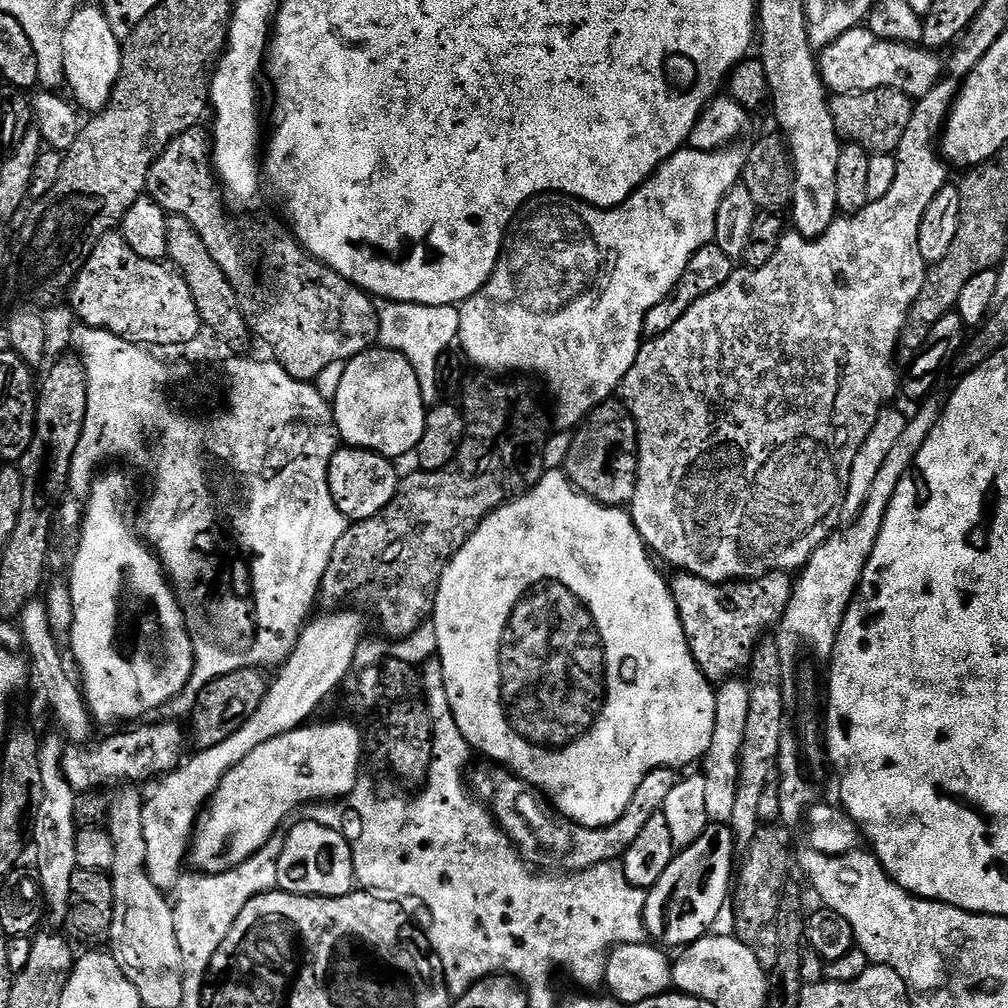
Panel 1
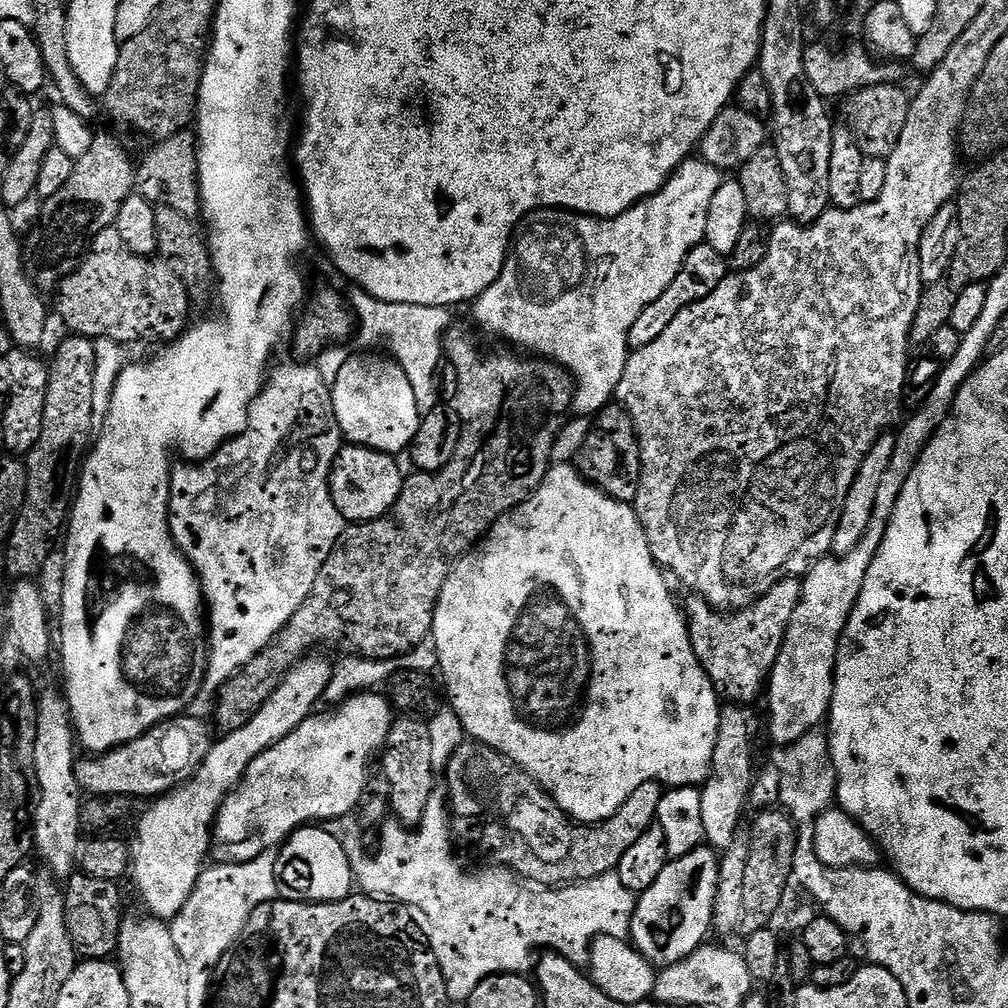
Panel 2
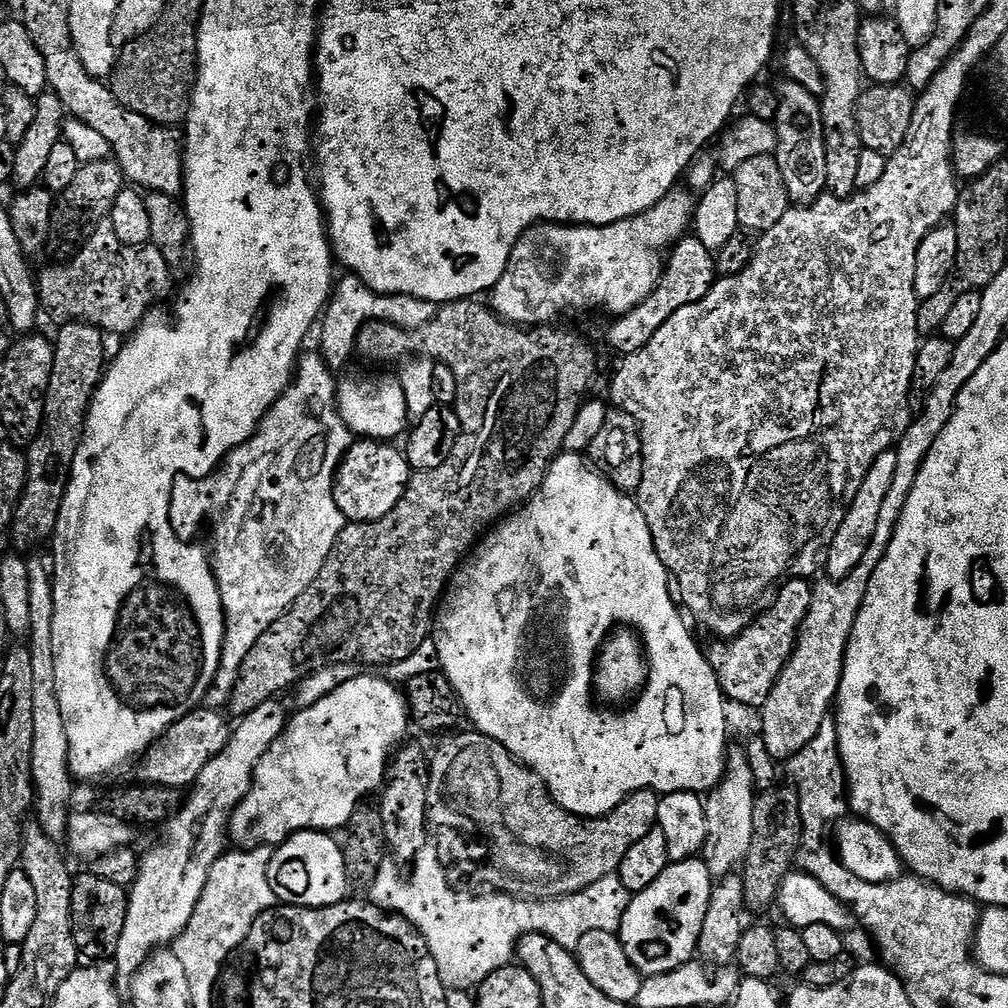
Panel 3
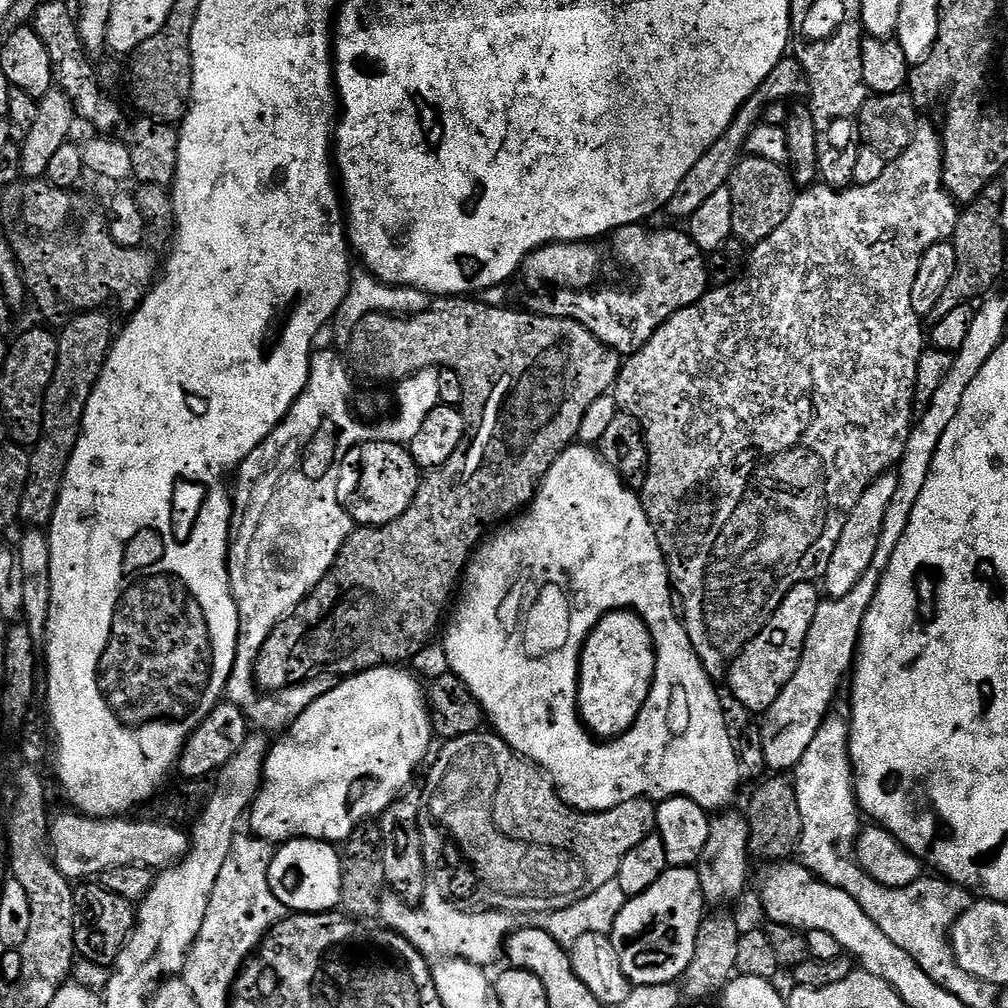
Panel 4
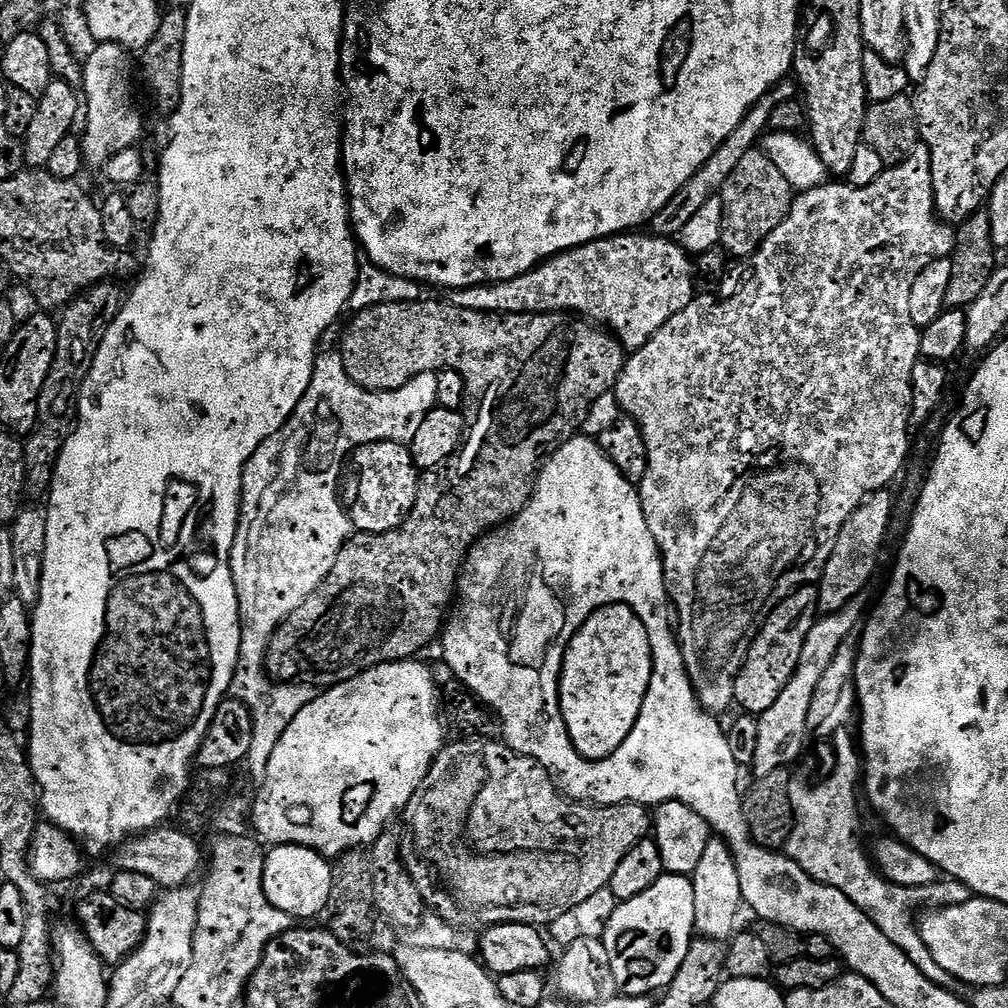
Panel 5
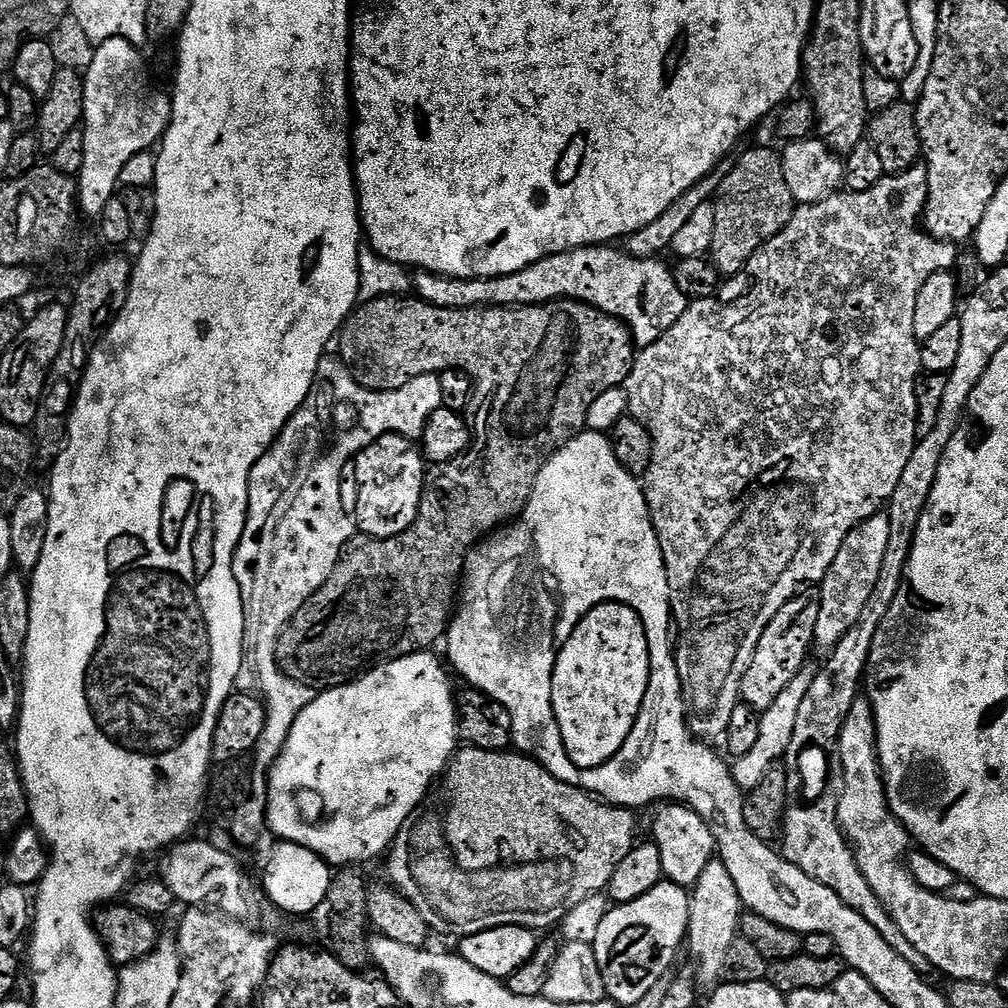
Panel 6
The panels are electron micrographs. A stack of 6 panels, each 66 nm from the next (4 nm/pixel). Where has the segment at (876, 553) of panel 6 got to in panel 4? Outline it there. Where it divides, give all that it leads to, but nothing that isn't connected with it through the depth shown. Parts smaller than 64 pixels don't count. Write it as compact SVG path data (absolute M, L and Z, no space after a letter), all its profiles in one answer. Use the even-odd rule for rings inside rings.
M889 470L865 490L854 510L850 510L846 526L842 526L842 534L834 546L834 554L830 554L830 562L822 577L823 591L831 599L837 600L848 594L858 584L858 578L862 578L862 574L870 568L870 562L874 562L874 550L878 548L882 522L886 520L886 509L894 498L894 490L898 490L898 478L895 471Z

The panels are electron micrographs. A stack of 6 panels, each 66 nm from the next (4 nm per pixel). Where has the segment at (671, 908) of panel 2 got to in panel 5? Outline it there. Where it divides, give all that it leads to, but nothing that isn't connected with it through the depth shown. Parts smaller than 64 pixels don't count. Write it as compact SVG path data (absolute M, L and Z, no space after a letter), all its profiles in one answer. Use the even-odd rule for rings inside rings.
M665 874L642 894L617 903L602 937L617 989L625 996L647 996L667 988L690 950L694 922L694 886L687 876Z

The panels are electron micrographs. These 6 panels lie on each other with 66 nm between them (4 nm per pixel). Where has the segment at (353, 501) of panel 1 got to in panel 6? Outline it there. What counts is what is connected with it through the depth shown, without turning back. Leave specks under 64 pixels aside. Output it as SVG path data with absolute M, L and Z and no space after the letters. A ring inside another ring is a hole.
M395 434L390 436L383 436L382 438L378 438L375 442L373 442L370 446L366 446L361 452L356 453L354 457L354 468L356 464L356 512L354 508L354 524L357 529L365 536L375 536L377 540L385 540L386 538L390 538L391 536L397 536L398 534L402 534L407 530L410 525L416 521L416 515L418 514L418 510L420 509L420 499L422 498L422 494L424 493L424 485L426 483L426 471L424 472L424 467L426 467L426 461L422 455L421 449L419 447L416 448L411 439L407 436L397 436Z

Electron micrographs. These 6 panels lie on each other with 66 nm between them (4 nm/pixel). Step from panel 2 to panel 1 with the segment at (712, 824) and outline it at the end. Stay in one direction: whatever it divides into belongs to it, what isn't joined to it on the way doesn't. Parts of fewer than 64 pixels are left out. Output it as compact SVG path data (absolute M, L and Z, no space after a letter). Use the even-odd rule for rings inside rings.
M729 678L715 689L714 738L703 761L702 775L706 782L706 814L709 821L727 825L734 814L740 785L740 755L746 738L746 717L750 714L750 690L740 678Z

